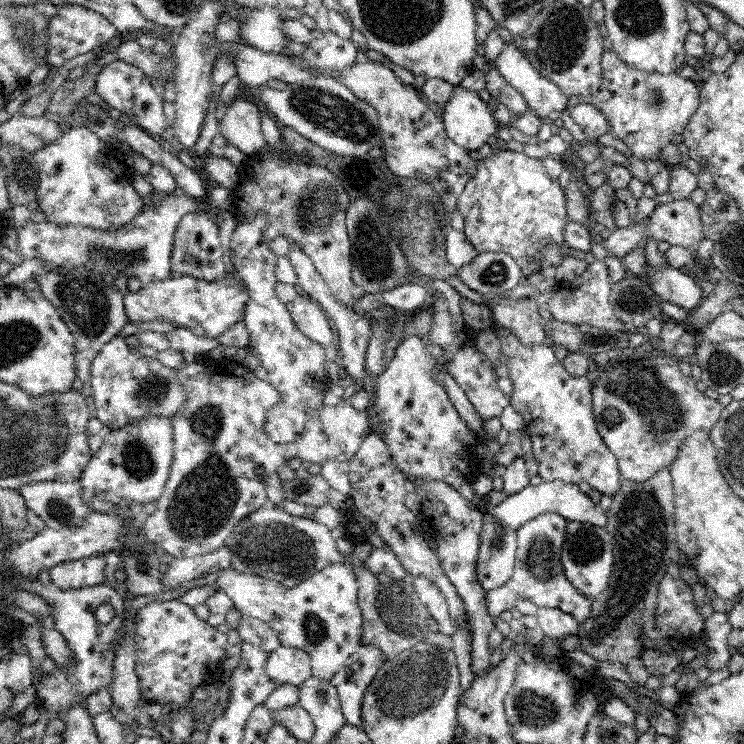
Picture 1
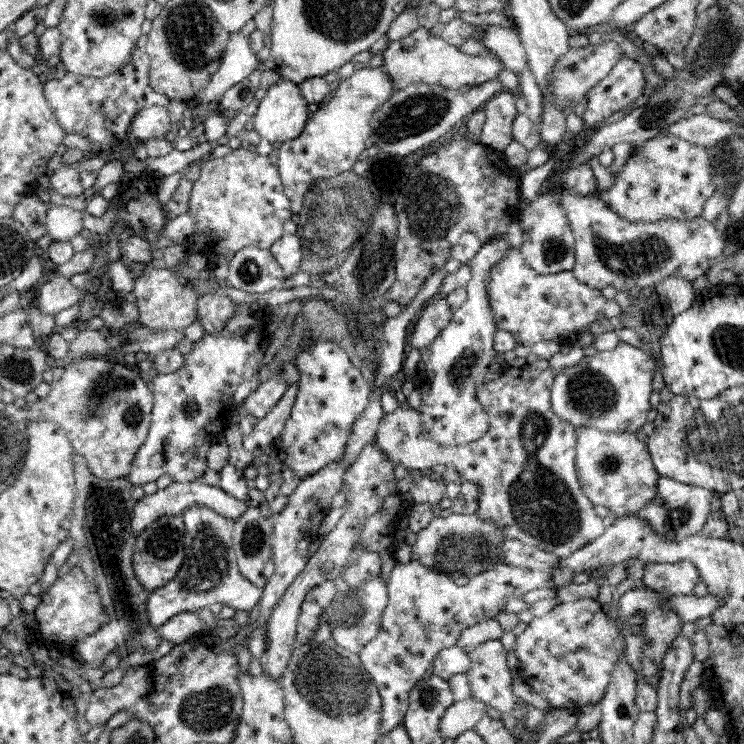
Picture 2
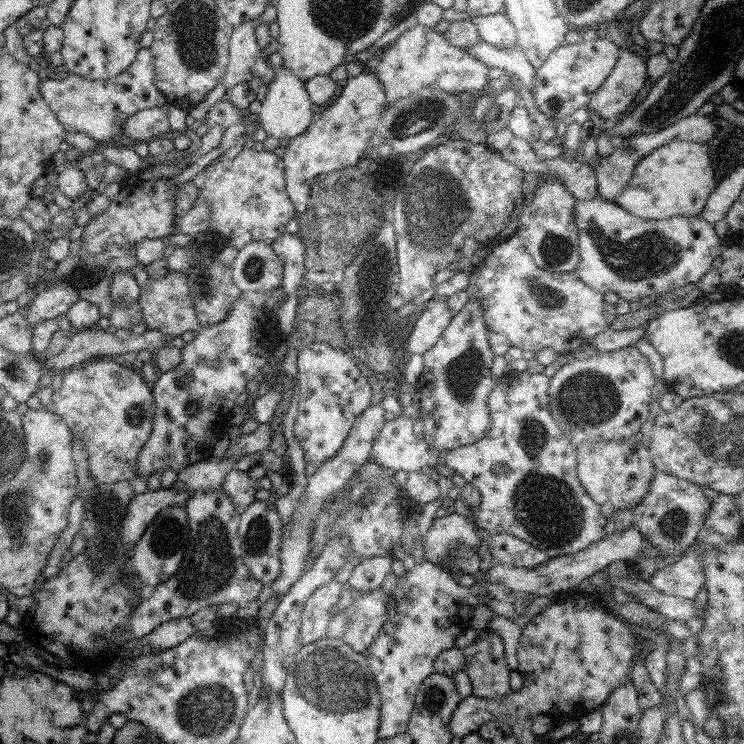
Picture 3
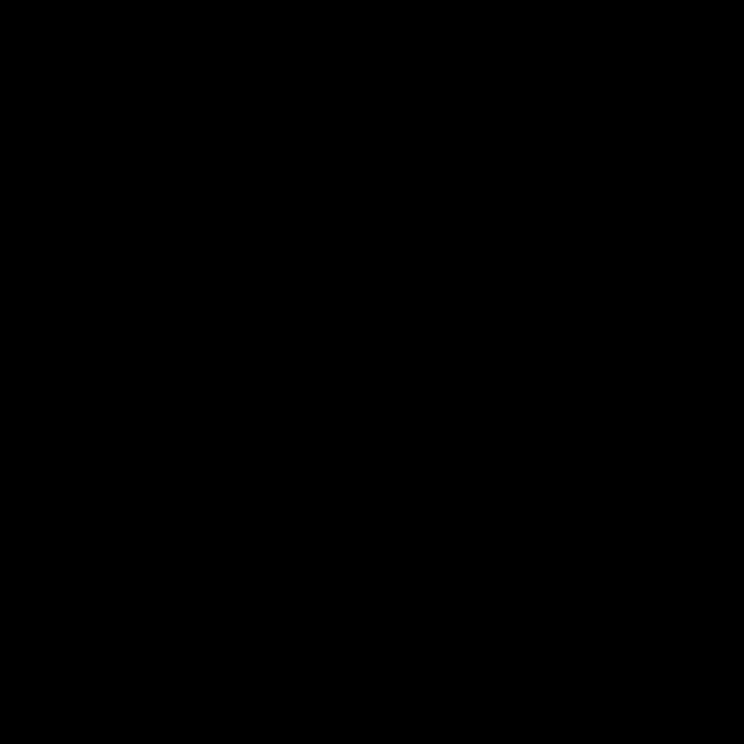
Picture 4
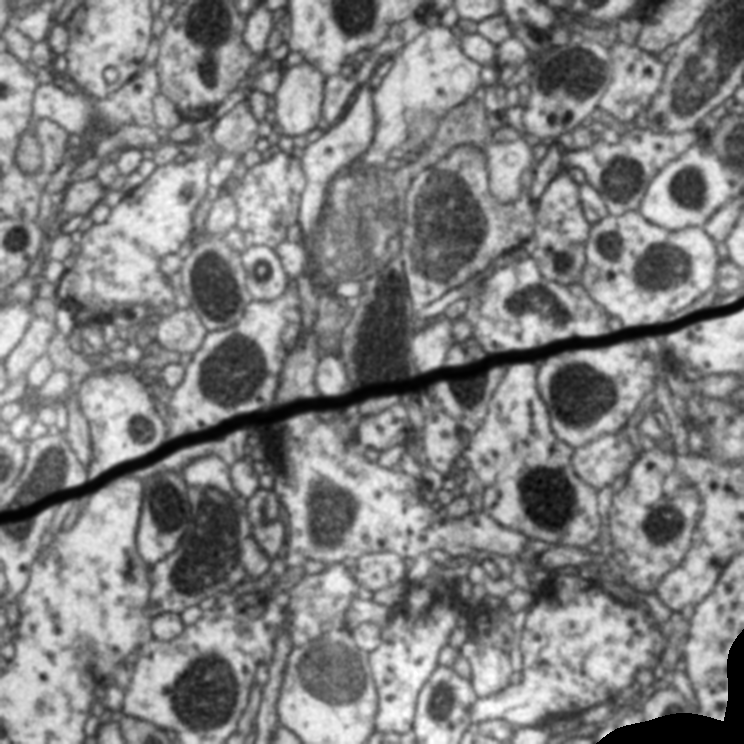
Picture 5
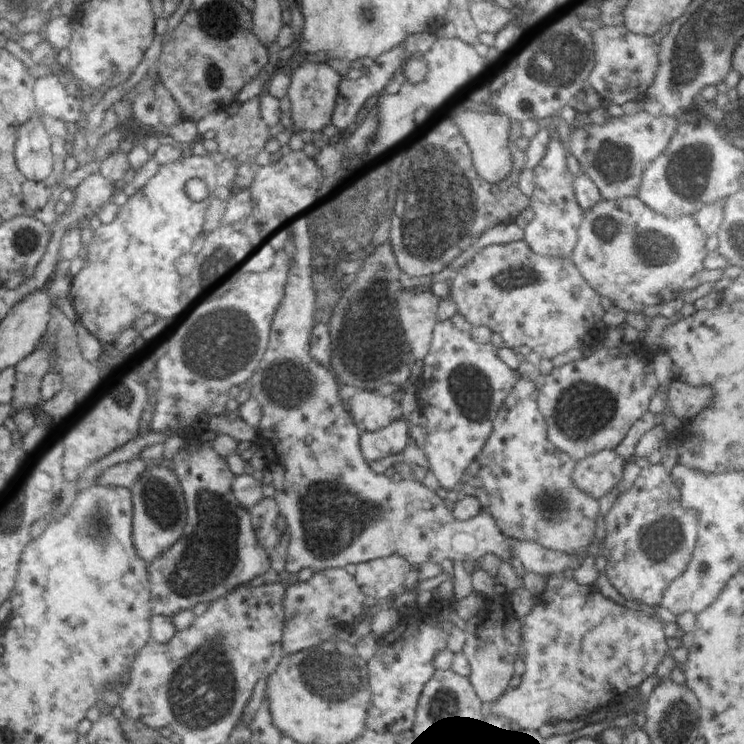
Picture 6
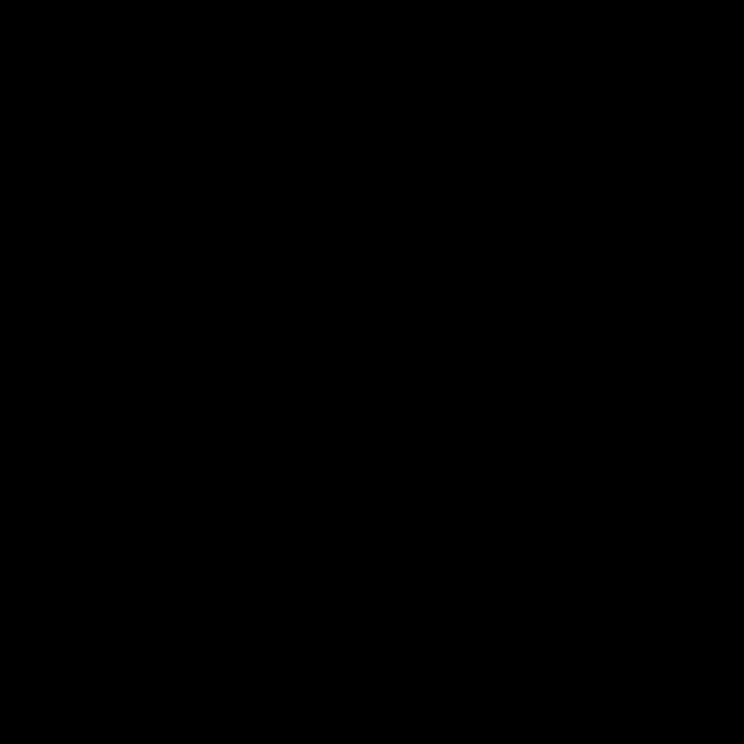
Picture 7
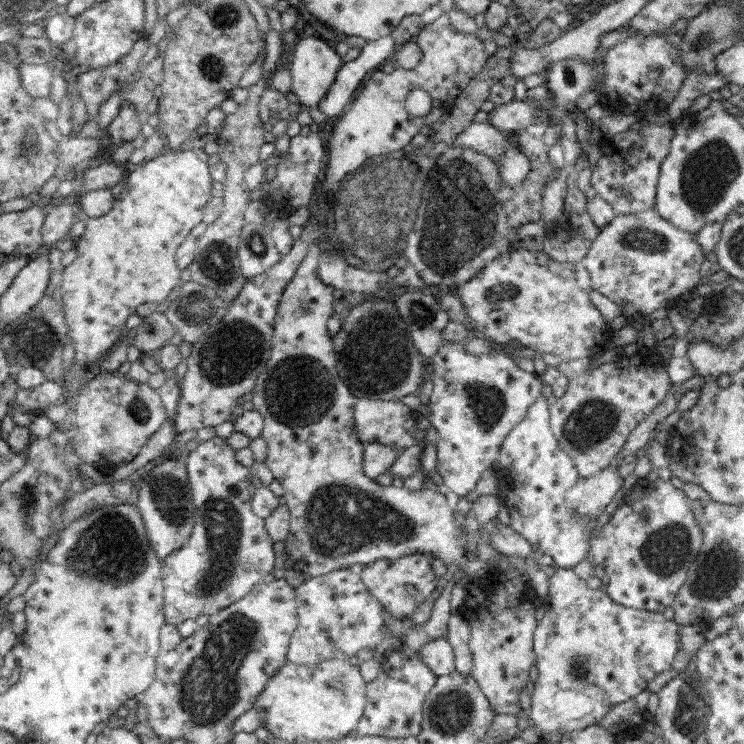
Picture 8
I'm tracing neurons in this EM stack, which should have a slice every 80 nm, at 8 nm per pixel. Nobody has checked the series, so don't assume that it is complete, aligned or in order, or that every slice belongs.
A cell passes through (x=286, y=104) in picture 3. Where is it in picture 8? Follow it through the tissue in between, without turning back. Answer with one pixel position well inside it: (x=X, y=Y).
(x=315, y=66)

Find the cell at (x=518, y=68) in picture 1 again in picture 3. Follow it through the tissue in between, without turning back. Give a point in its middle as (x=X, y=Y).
(x=246, y=62)

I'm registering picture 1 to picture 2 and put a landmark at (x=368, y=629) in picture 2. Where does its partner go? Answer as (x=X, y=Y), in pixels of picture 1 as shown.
(x=375, y=629)

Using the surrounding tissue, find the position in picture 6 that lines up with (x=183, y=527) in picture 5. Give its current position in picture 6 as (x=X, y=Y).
(x=178, y=532)

